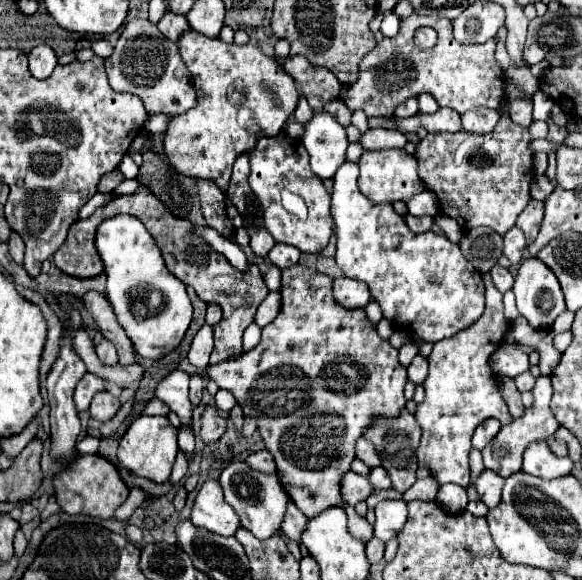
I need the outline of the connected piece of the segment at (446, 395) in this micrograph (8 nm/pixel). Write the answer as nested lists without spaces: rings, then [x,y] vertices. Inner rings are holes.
[[[481,275],[485,283],[487,307],[483,317],[469,329],[461,331],[451,339],[443,339],[433,345],[429,361],[429,375],[425,379],[425,401],[417,405],[415,417],[423,429],[421,445],[417,449],[419,463],[431,467],[431,477],[443,483],[457,483],[461,487],[469,485],[469,451],[471,435],[479,423],[485,419],[499,419],[503,425],[513,421],[509,409],[499,393],[499,379],[489,365],[493,351],[505,341],[509,331],[509,321],[503,315],[501,293],[495,289],[491,275]]]

